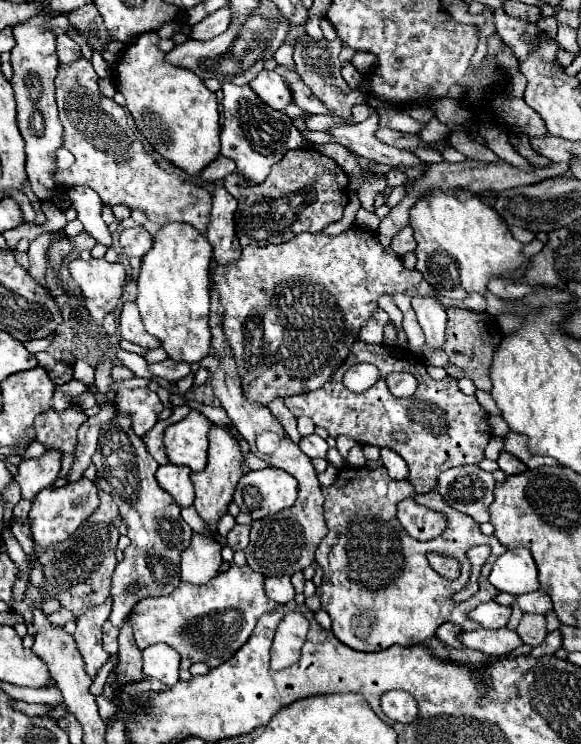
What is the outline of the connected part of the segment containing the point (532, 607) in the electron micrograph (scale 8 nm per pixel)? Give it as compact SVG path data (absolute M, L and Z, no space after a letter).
M543 590L521 594L515 598L515 604L529 614L545 614L551 610L551 598Z

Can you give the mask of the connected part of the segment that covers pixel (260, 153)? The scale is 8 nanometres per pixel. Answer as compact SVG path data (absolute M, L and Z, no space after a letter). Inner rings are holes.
M229 82L221 84L223 90L223 130L221 130L221 154L233 158L237 162L237 172L243 174L245 180L259 184L267 178L269 168L283 158L287 150L303 148L305 138L293 126L293 120L263 104L249 86L235 86Z

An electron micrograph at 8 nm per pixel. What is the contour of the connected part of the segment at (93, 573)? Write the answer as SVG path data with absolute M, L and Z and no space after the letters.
M99 488L99 508L81 524L81 528L69 536L65 542L51 546L45 552L39 552L35 546L35 552L43 564L47 590L61 600L61 606L65 606L75 616L83 614L89 606L103 604L109 598L111 590L111 574L117 566L115 550L119 532L113 524L113 520L119 516L119 510L115 508L115 502L111 494Z

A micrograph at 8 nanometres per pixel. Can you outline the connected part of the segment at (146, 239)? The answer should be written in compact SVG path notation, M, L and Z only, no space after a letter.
M137 226L137 228L123 230L121 236L119 236L119 244L121 244L123 256L141 258L141 256L145 256L149 252L149 248L153 244L153 238L151 238L151 234L147 230Z

